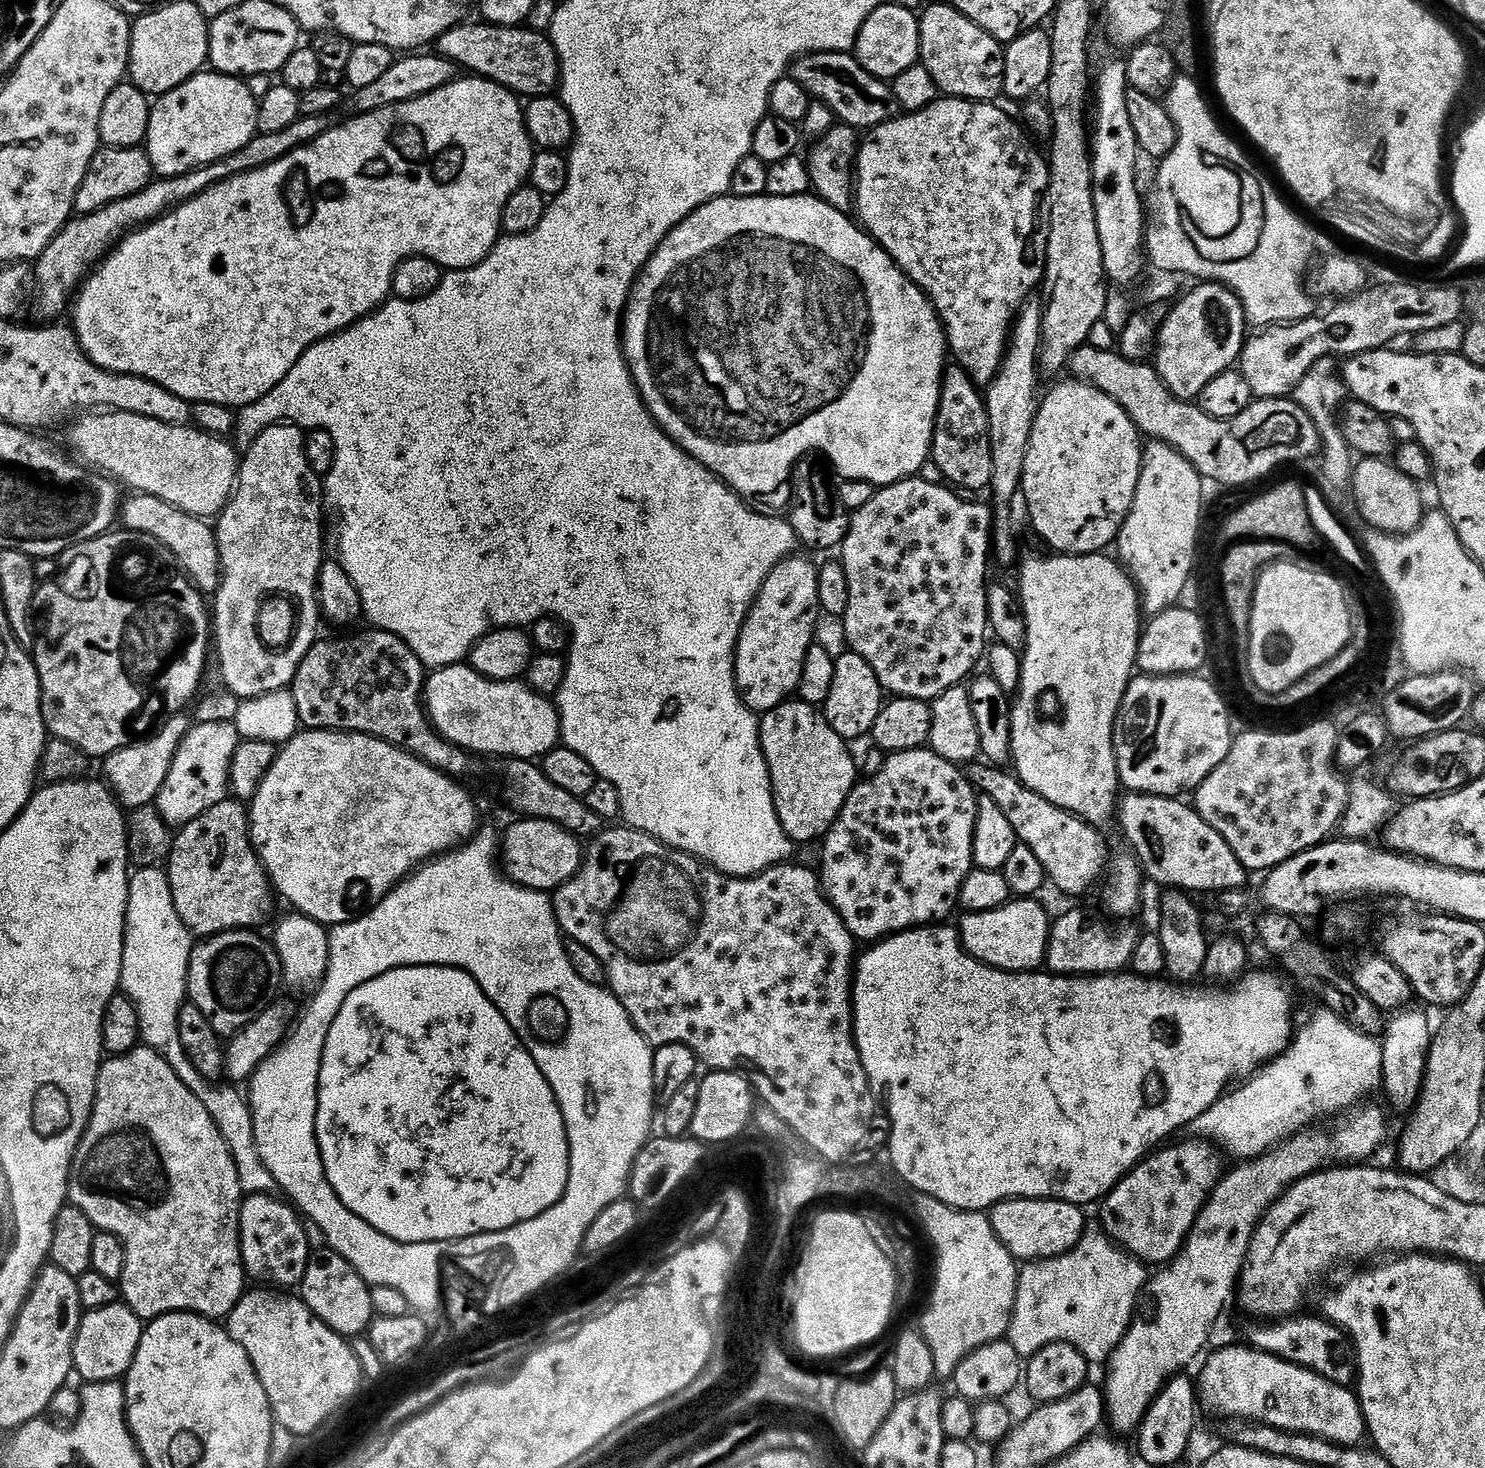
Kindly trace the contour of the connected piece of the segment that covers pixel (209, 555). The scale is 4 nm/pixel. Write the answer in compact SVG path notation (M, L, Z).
M132 494L132 497L125 499L122 504L122 524L128 532L137 534L141 532L144 536L153 536L160 544L165 544L178 559L184 563L183 571L187 573L193 584L197 585L204 594L215 594L220 588L220 551L216 545L216 533L211 527L208 528L203 519L198 516L189 516L181 508L175 508L172 504L168 504L162 498L157 496L149 496L147 494Z

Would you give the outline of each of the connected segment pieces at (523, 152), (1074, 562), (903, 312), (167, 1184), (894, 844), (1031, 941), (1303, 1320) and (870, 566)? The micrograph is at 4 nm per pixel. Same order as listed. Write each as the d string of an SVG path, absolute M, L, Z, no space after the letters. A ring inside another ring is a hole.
M464 74L438 90L430 90L430 94L373 112L361 112L351 118L353 120L345 124L344 121L337 123L335 128L322 134L314 143L278 158L278 162L270 162L270 166L238 174L207 188L193 200L179 204L176 209L165 212L151 224L129 232L119 241L91 269L74 296L70 324L89 359L106 371L150 379L189 402L220 404L223 400L236 400L236 396L240 396L240 400L244 400L244 396L262 398L274 390L286 374L290 374L298 358L302 358L310 346L328 336L335 336L357 320L363 320L369 312L376 311L389 299L393 295L392 280L396 277L396 268L403 260L410 256L429 256L444 270L473 268L485 260L502 235L501 224L507 200L525 187L532 175L534 143L525 124L521 97L498 82L475 74Z
M1047 554L1048 556L1028 556L1019 561L1020 590L1018 599L1023 609L1025 622L1025 638L1020 656L1020 679L1018 693L1014 696L1012 706L1012 749L1011 759L1016 759L1015 775L1028 791L1040 795L1046 802L1060 807L1066 812L1080 817L1088 825L1097 830L1104 830L1108 823L1117 815L1118 793L1121 791L1120 771L1116 765L1116 751L1114 750L1114 726L1122 706L1122 698L1128 689L1128 683L1134 679L1137 671L1136 655L1140 649L1142 635L1142 605L1140 593L1136 590L1136 583L1132 581L1123 564L1112 560L1108 554L1093 554L1090 556L1066 556L1063 554Z
M729 194L719 196L691 212L656 247L656 253L641 270L636 287L628 298L622 321L622 343L636 387L640 389L640 396L645 399L657 424L689 456L695 456L699 464L720 477L741 498L757 502L763 496L772 496L782 491L787 484L789 487L796 465L807 457L804 456L807 452L815 448L824 456L832 452L832 432L828 432L828 428L836 428L836 424L848 424L848 420L864 420L864 424L856 424L856 428L872 428L868 420L876 420L876 412L872 412L872 408L840 408L840 403L847 400L912 400L912 468L919 473L925 467L924 463L929 463L936 415L939 413L944 352L946 356L946 337L940 315L936 313L936 307L927 294L892 261L892 255L880 247L851 215L828 205L815 194L794 198L778 198L767 194ZM808 428L816 428L816 432L808 436Z
M137 1046L131 1052L113 1055L105 1059L100 1065L100 1077L96 1083L96 1101L92 1107L92 1116L88 1119L88 1128L84 1131L84 1137L80 1139L80 1144L92 1146L92 1148L104 1148L106 1140L114 1134L114 1142L120 1144L118 1150L136 1156L138 1160L150 1160L150 1166L156 1170L156 1178L150 1182L156 1182L158 1190L158 1206L154 1208L154 1214L148 1214L148 1236L144 1236L142 1230L134 1230L134 1234L124 1240L124 1253L126 1254L126 1266L122 1270L118 1281L118 1287L124 1291L122 1296L123 1303L129 1306L136 1306L141 1300L144 1308L151 1314L163 1314L166 1312L195 1312L198 1316L209 1318L227 1318L231 1316L234 1306L240 1301L240 1297L246 1291L246 1269L244 1258L240 1254L240 1205L242 1203L242 1193L239 1188L238 1170L235 1168L235 1160L223 1140L222 1134L219 1133L218 1126L215 1125L214 1119L207 1113L207 1103L199 1101L178 1074L171 1069L171 1066L159 1055L154 1049L147 1046Z
M928 746L891 753L876 774L861 779L857 783L846 798L838 818L832 823L831 830L828 831L827 836L823 837L824 853L820 856L820 868L818 867L818 875L825 896L828 897L828 901L837 914L844 919L844 925L852 931L857 941L879 942L889 936L895 936L898 932L906 932L910 928L923 928L947 921L949 919L947 916L952 911L957 911L962 882L966 882L966 878L974 870L972 855L974 854L974 830L979 805L978 792L969 777L962 771L961 765L951 764Z
M1016 898L1001 908L961 915L958 931L964 949L976 960L1004 972L1031 972L1045 963L1053 921L1036 898Z
M1304 1315L1263 1323L1266 1325L1251 1332L1249 1343L1259 1351L1308 1368L1335 1384L1351 1385L1356 1378L1356 1361L1355 1349L1348 1334L1325 1317Z
M920 479L900 480L896 484L876 490L864 506L851 513L848 533L844 535L844 543L839 545L838 553L840 552L841 558L844 559L844 580L848 583L848 605L844 608L844 636L848 639L847 647L862 658L866 658L866 662L870 662L874 674L878 674L878 682L884 687L885 693L906 700L931 702L937 700L946 690L963 685L977 671L976 663L979 660L981 663L986 652L984 639L989 639L990 636L988 556L990 560L990 549L993 547L993 509L987 503L986 505L971 504L970 501L963 500L959 496L961 495L959 491L943 483L931 484L928 480Z

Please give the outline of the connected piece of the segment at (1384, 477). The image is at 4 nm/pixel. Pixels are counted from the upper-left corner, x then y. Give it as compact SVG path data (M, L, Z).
M1364 458L1359 462L1360 465L1356 464L1351 469L1350 490L1360 496L1360 508L1364 508L1367 527L1393 534L1415 531L1426 515L1424 496L1419 488L1421 485L1396 468L1395 463L1388 461L1387 464L1384 458Z

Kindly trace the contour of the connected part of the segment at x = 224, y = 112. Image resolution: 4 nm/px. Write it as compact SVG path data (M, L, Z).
M205 70L155 101L148 123L146 151L157 177L181 176L224 160L258 135L258 96L244 84L247 83L239 76Z

